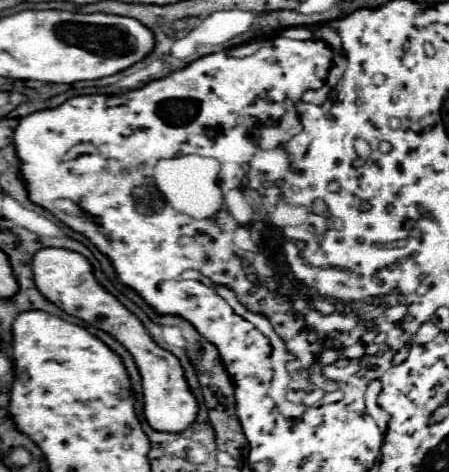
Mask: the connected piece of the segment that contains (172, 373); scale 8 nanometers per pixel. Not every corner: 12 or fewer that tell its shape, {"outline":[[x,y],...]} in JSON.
{"outline":[[75,251],[33,255],[35,287],[109,333],[141,373],[147,423],[197,417],[179,359],[95,281]]}

